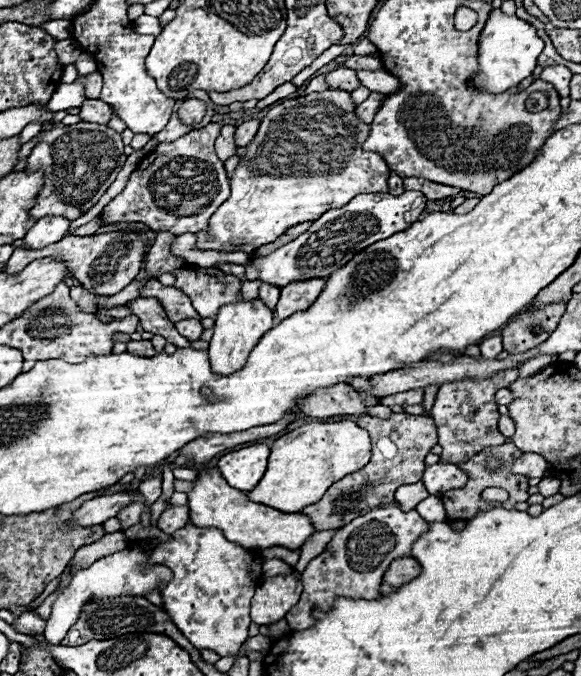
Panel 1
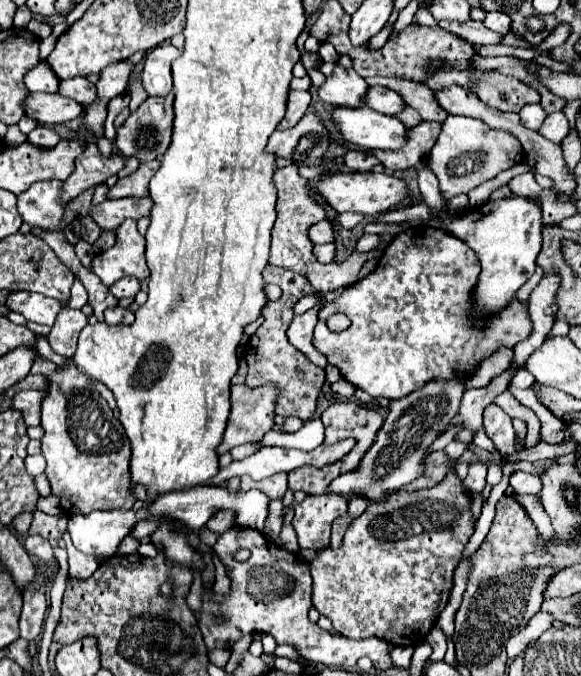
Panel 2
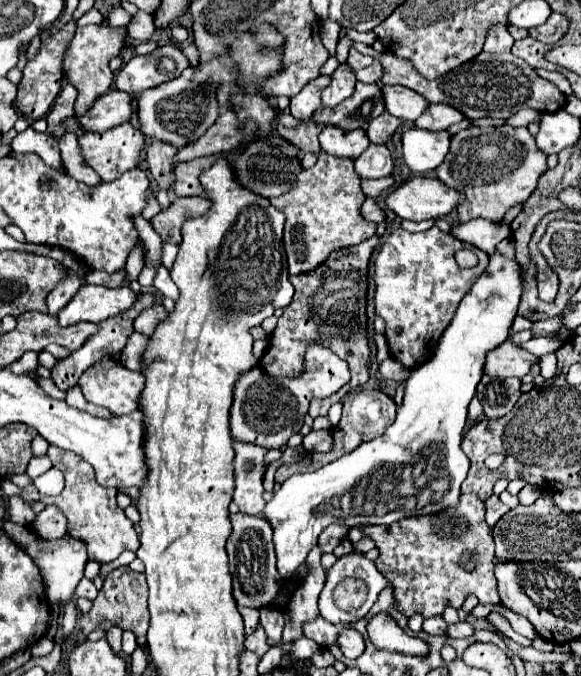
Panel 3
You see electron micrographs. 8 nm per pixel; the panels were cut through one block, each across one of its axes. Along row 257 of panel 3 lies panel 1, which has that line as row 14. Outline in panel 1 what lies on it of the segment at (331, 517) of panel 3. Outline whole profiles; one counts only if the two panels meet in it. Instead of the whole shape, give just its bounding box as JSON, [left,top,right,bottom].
[470,10,544,94]

